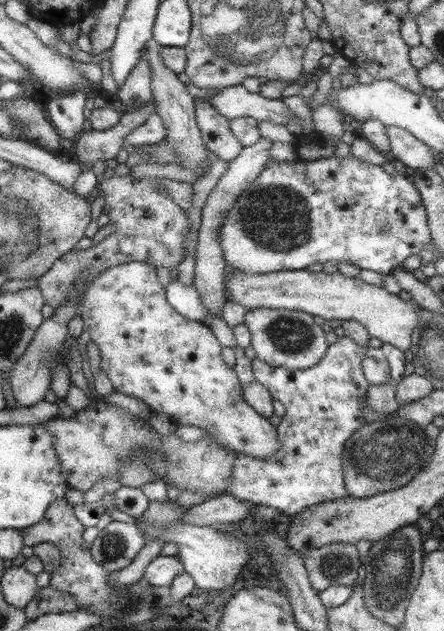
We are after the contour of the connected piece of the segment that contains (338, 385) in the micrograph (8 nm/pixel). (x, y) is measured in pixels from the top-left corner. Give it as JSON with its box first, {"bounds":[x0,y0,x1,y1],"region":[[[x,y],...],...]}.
{"bounds":[226,337,369,515],"region":[[[337,337],[320,363],[307,369],[290,370],[254,359],[251,371],[273,399],[284,407],[276,427],[278,448],[268,458],[238,455],[227,482],[226,494],[255,505],[272,507],[283,515],[298,514],[310,505],[347,499],[342,476],[342,449],[352,433],[365,424],[358,403],[369,382],[362,372],[364,348],[350,337]]]}

